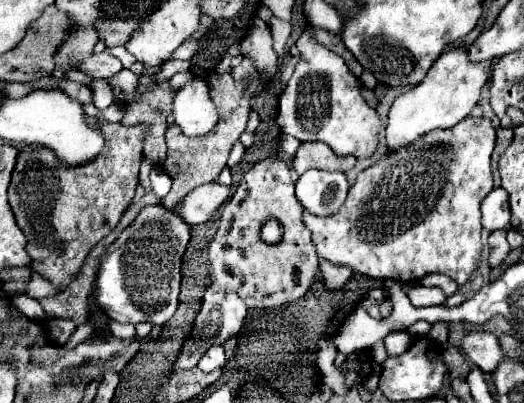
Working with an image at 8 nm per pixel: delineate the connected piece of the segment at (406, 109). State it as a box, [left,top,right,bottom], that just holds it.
[386,46,492,150]

